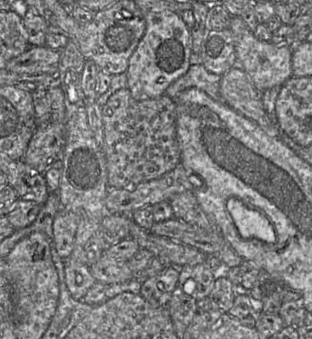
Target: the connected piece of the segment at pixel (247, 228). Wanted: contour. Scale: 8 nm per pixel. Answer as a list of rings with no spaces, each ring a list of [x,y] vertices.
[[[235,197],[227,200],[226,208],[242,238],[258,239],[268,244],[276,242],[275,228],[264,214]]]

